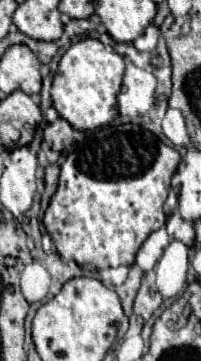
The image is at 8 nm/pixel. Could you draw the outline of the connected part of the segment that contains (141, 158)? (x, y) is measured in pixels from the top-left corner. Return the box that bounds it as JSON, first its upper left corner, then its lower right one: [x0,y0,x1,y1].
[43,125,181,269]

